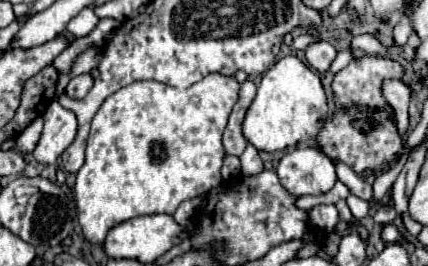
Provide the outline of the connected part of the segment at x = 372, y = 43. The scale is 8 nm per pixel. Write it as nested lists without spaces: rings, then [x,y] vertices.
[[[358,35],[358,37],[354,37],[352,43],[350,43],[350,49],[362,49],[368,55],[376,55],[376,53],[386,55],[388,53],[386,47],[382,47],[382,43],[374,35]]]

